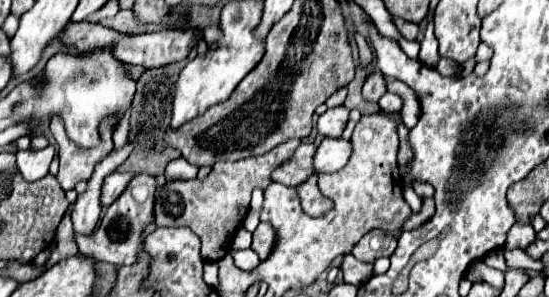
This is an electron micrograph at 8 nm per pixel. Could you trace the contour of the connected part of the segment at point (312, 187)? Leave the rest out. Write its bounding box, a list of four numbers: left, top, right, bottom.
[297,176,331,216]

